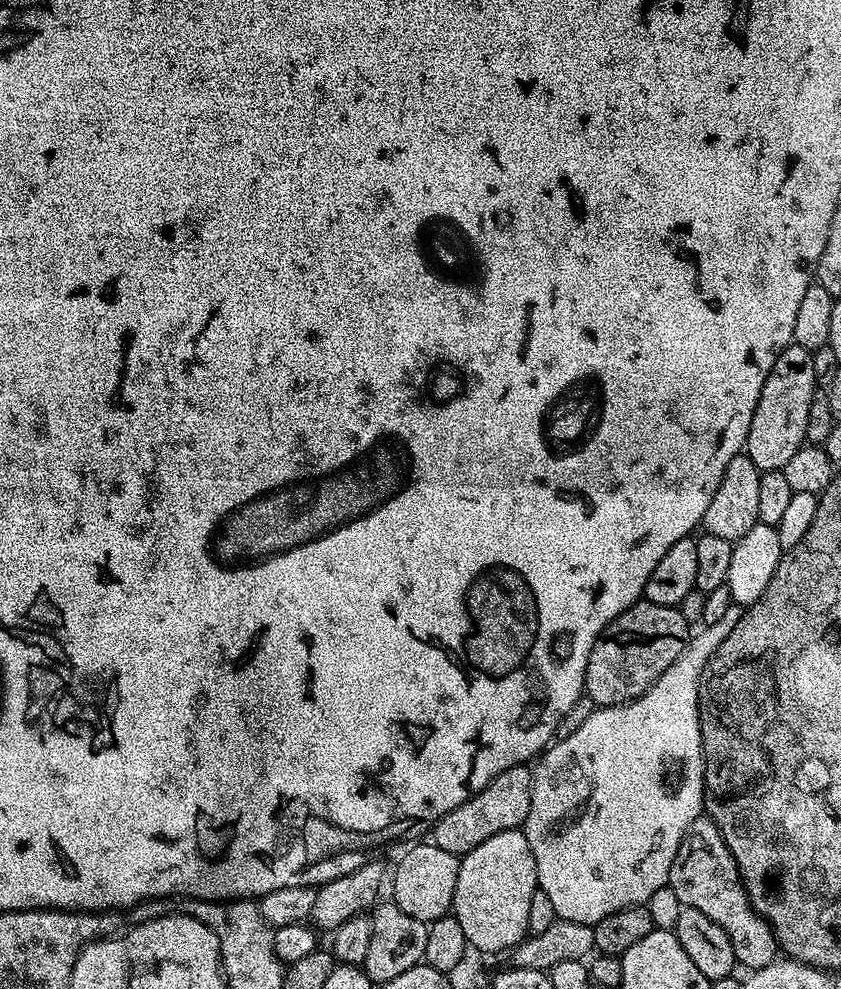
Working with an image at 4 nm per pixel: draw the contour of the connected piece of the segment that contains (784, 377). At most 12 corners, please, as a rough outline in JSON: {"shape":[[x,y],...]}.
{"shape":[[791,343],[762,386],[746,454],[779,472],[805,443],[818,385]]}

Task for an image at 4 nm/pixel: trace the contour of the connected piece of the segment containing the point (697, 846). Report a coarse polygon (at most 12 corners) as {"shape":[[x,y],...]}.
{"shape":[[707,814],[690,822],[667,885],[726,930],[741,969],[777,959]]}

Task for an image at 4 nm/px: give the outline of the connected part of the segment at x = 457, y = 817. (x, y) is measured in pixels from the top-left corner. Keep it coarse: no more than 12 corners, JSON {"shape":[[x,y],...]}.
{"shape":[[532,768],[502,770],[430,829],[463,857],[486,838],[523,829]]}

